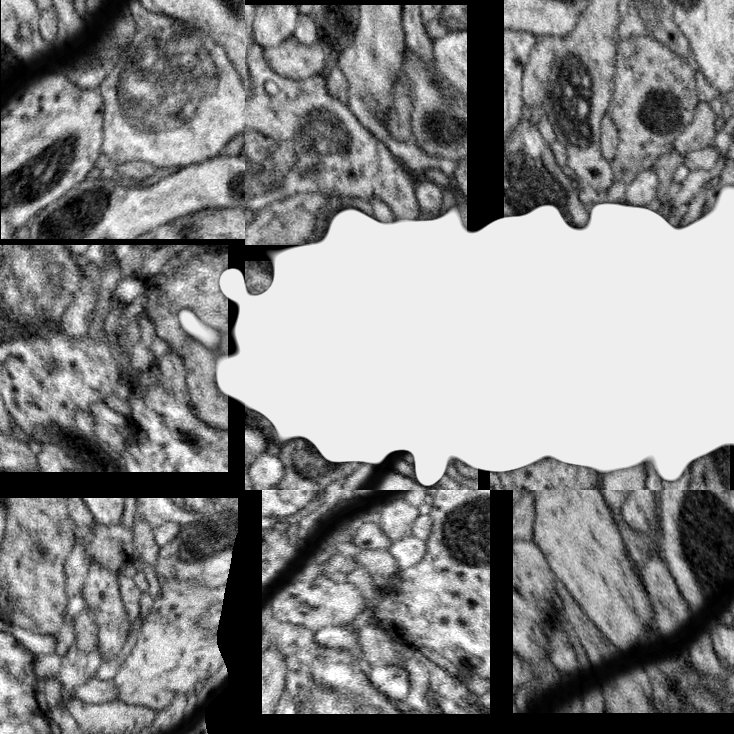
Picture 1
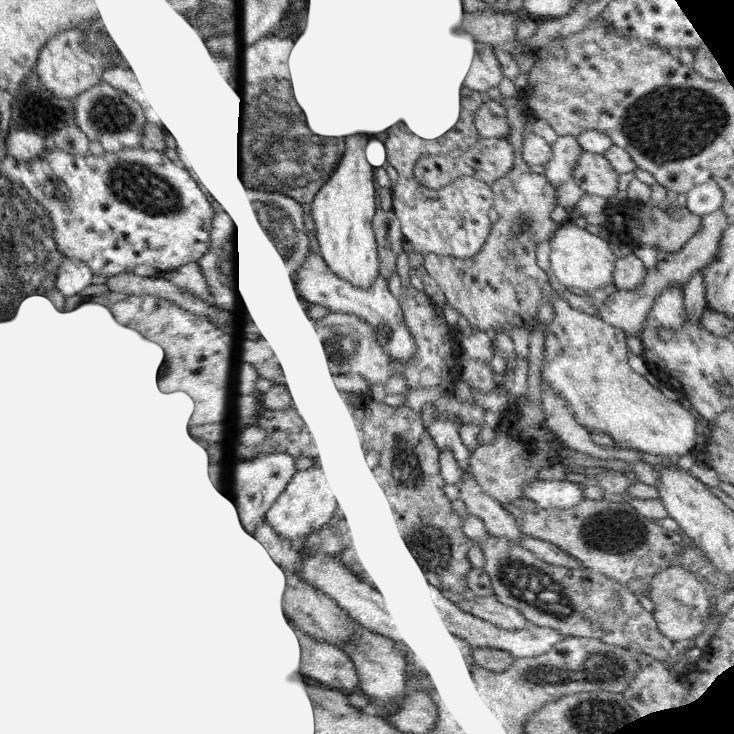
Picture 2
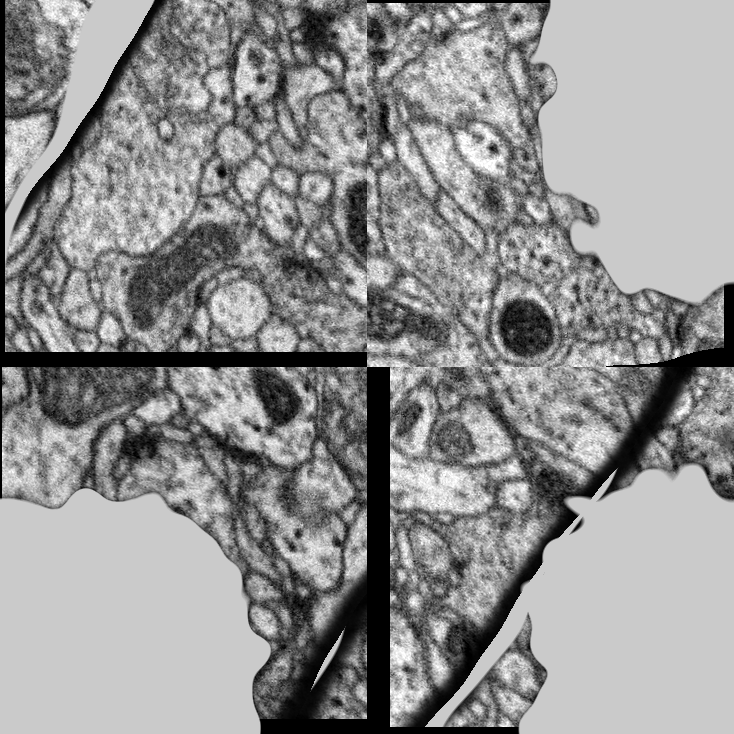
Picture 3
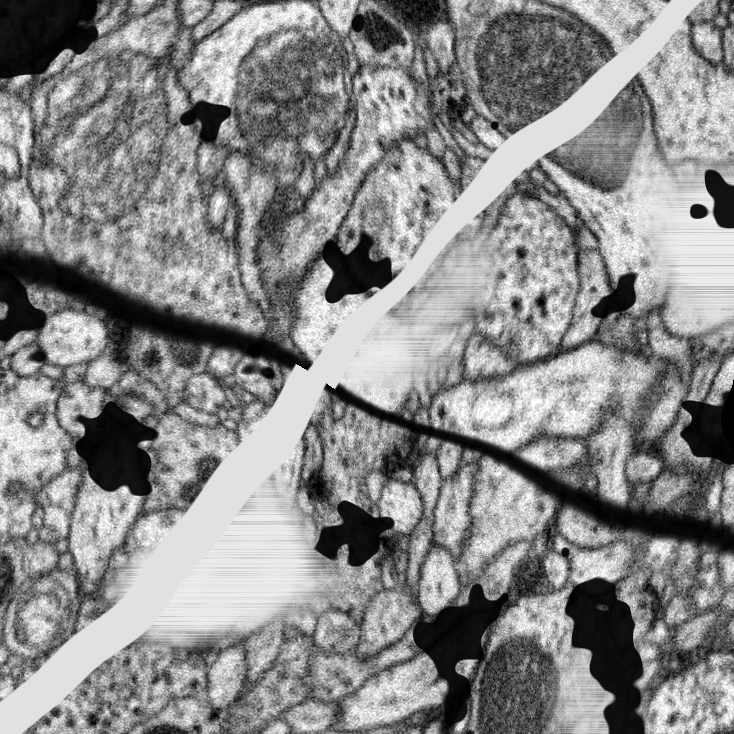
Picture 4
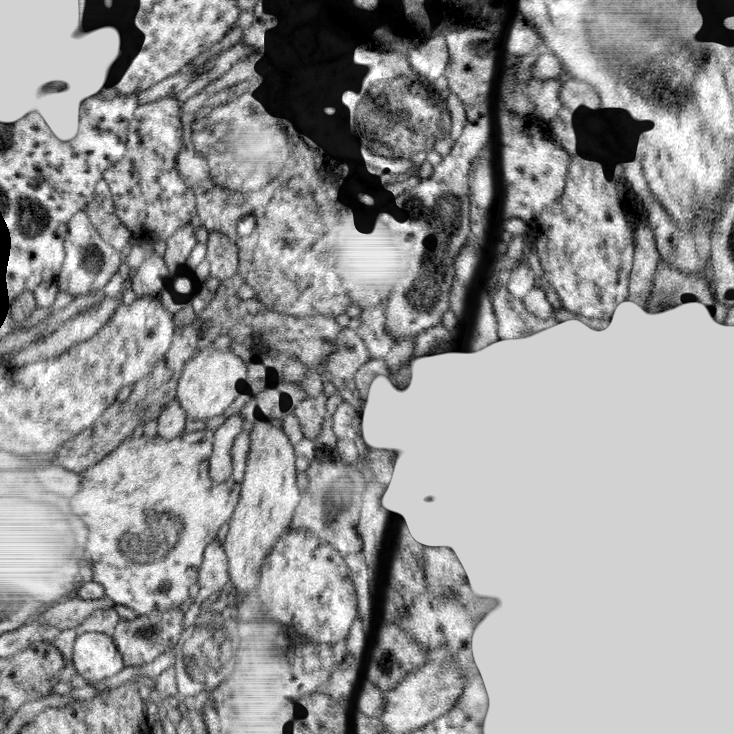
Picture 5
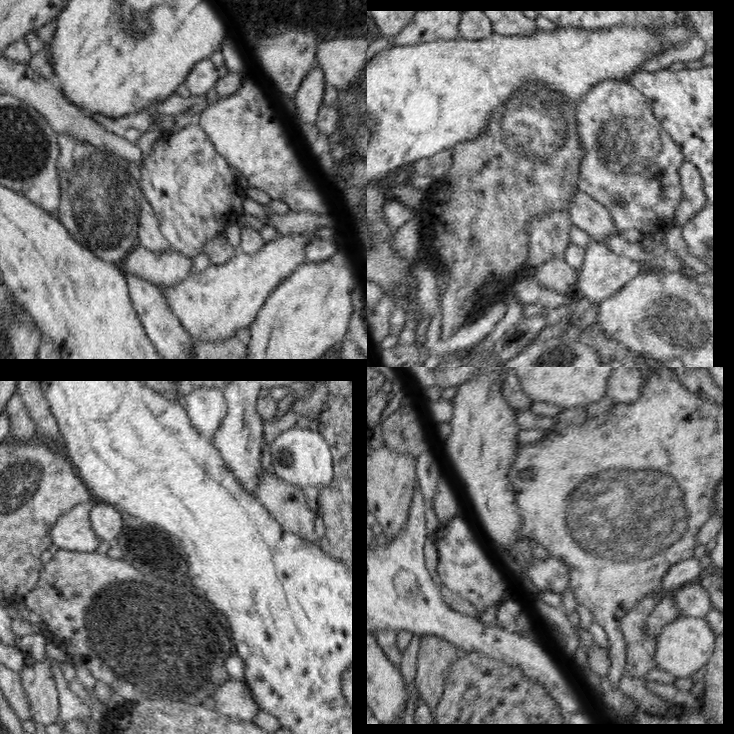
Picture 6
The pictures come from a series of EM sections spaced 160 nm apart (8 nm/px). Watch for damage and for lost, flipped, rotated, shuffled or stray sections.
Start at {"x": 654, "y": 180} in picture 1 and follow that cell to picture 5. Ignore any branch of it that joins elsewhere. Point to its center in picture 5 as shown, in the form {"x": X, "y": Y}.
{"x": 300, "y": 583}

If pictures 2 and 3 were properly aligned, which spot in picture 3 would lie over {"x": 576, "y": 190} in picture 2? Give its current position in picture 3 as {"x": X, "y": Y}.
{"x": 268, "y": 241}

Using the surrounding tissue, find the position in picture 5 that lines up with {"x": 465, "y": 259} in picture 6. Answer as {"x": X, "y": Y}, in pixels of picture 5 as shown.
{"x": 299, "y": 252}

